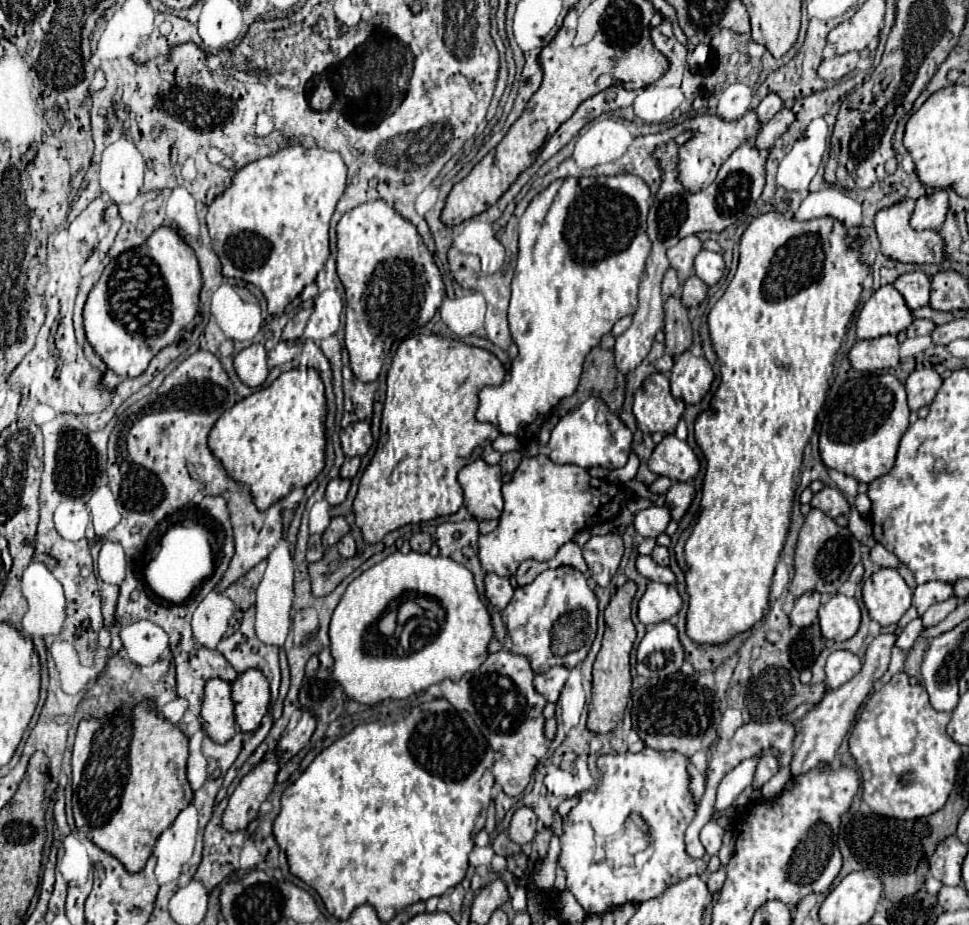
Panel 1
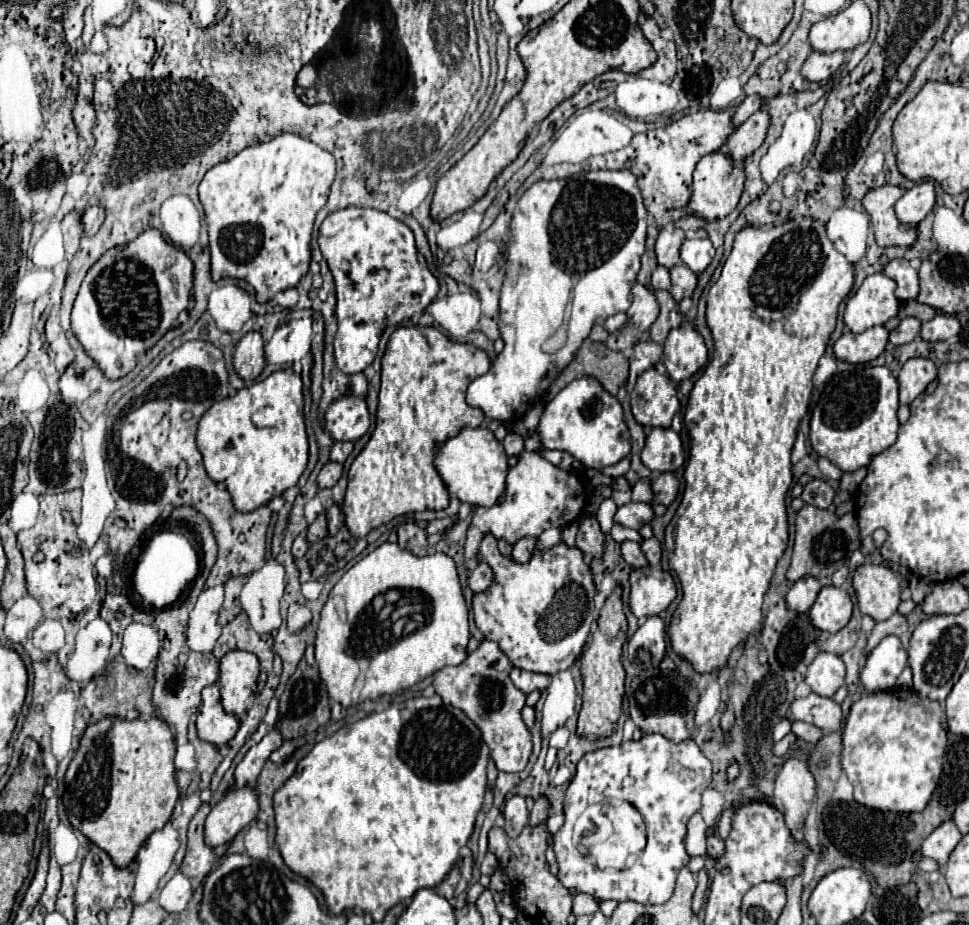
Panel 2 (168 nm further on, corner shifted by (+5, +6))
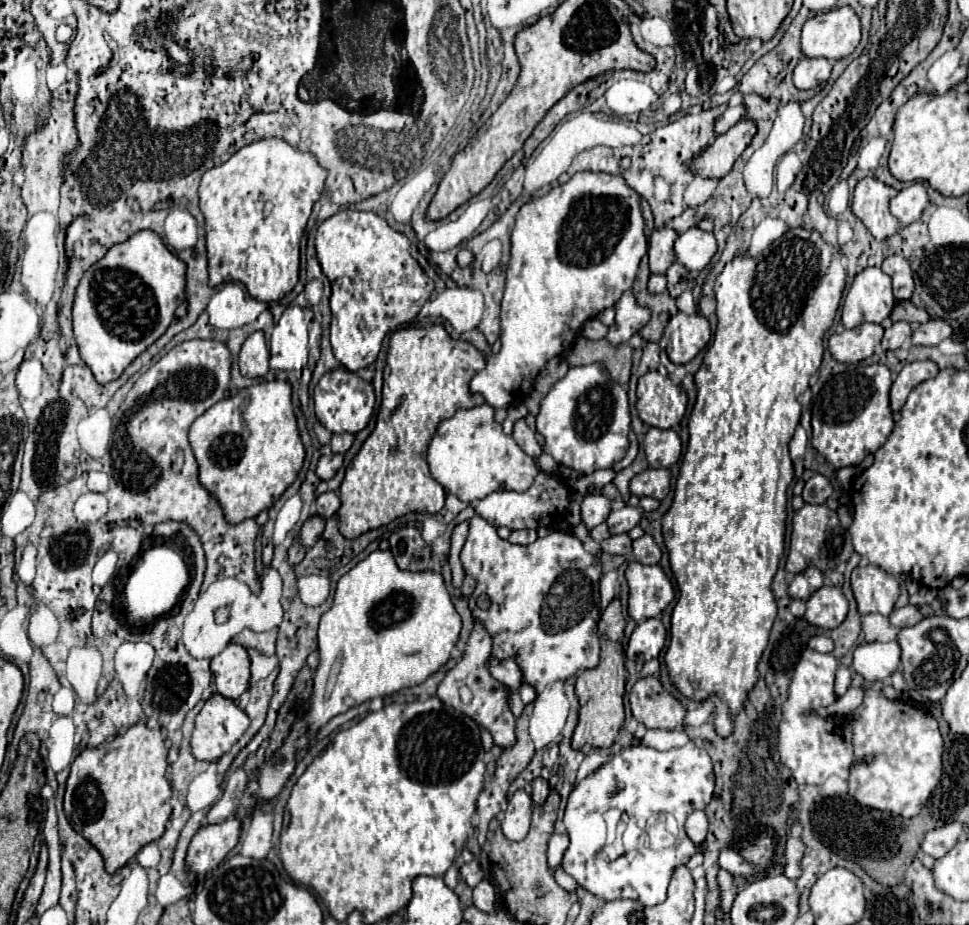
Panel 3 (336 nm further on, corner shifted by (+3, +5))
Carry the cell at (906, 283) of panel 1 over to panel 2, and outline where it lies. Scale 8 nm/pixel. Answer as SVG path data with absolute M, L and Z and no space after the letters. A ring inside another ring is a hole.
M894 259L884 267L884 273L896 281L896 297L900 301L906 299L916 299L920 291L920 281L918 281L918 271L912 269L912 265L906 259Z

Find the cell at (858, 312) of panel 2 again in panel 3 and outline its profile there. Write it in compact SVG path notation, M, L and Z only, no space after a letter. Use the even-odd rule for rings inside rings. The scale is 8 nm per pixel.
M864 268L844 298L842 324L844 328L856 328L864 322L880 324L890 316L894 304L890 276L880 268Z

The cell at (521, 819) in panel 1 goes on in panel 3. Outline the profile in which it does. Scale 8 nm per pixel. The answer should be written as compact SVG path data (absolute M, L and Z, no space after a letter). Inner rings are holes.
M516 790L508 800L508 808L502 818L502 830L510 840L526 838L530 830L530 816L532 816L532 798L524 790Z

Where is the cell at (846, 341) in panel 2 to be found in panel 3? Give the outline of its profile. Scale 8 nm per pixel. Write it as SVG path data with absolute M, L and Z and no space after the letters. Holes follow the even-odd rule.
M862 324L862 326L856 326L852 330L844 330L840 334L832 334L830 340L828 340L828 350L832 354L834 360L838 362L860 362L868 356L874 354L874 348L880 344L882 340L882 334L884 334L884 328L880 324Z

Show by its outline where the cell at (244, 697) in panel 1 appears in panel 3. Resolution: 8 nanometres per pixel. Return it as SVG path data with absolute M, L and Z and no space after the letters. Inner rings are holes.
M230 642L220 654L210 662L216 690L230 698L238 700L242 692L248 690L250 682L250 656L242 644Z

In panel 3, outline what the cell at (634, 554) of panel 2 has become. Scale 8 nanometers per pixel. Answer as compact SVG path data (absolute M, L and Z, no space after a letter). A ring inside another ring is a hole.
M618 534L618 536L610 536L610 538L602 540L600 548L604 552L610 552L610 554L630 556L630 552L632 552L632 540L630 540L628 534Z

